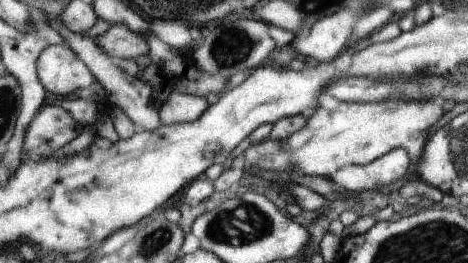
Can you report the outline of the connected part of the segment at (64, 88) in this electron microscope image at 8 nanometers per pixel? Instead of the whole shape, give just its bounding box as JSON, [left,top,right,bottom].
[36,44,95,97]

